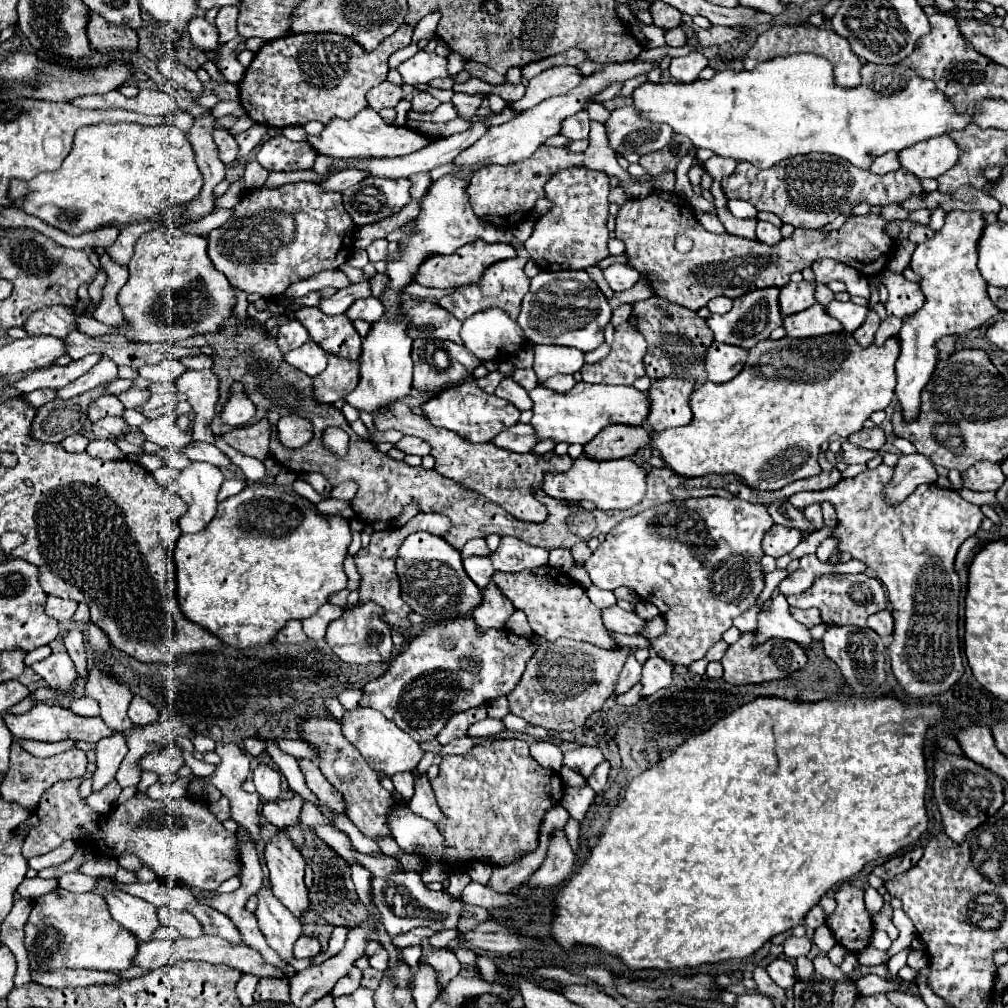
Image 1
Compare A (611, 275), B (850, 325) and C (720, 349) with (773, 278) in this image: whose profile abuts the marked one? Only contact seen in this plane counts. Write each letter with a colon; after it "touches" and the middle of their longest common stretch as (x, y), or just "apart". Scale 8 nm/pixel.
A: touches (635, 268)
B: apart
C: apart

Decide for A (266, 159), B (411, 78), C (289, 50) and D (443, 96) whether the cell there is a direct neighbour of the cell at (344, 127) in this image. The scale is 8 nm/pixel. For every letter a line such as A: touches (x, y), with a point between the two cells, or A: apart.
A: touches (311, 147)
B: apart
C: touches (348, 118)
D: apart

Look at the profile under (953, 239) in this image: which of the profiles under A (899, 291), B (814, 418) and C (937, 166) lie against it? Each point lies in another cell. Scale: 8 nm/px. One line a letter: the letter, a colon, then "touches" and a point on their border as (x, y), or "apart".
A: touches (922, 302)
B: touches (894, 365)
C: apart

